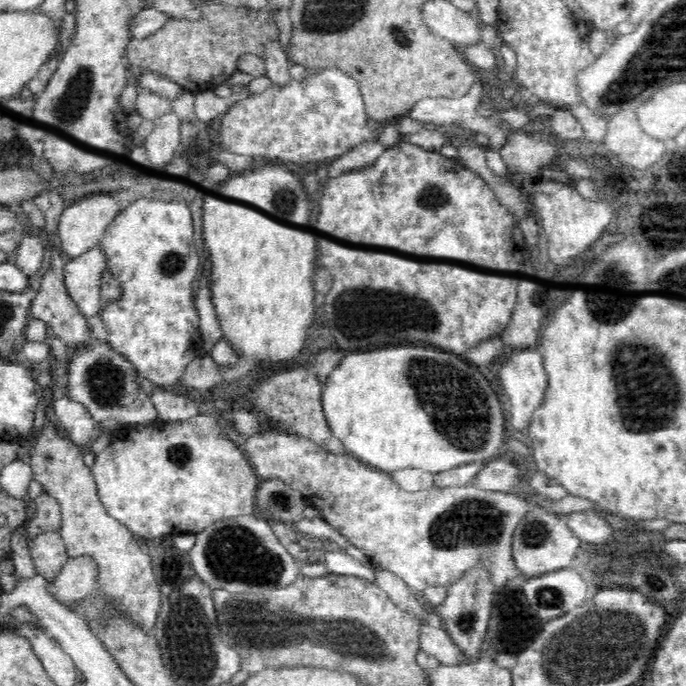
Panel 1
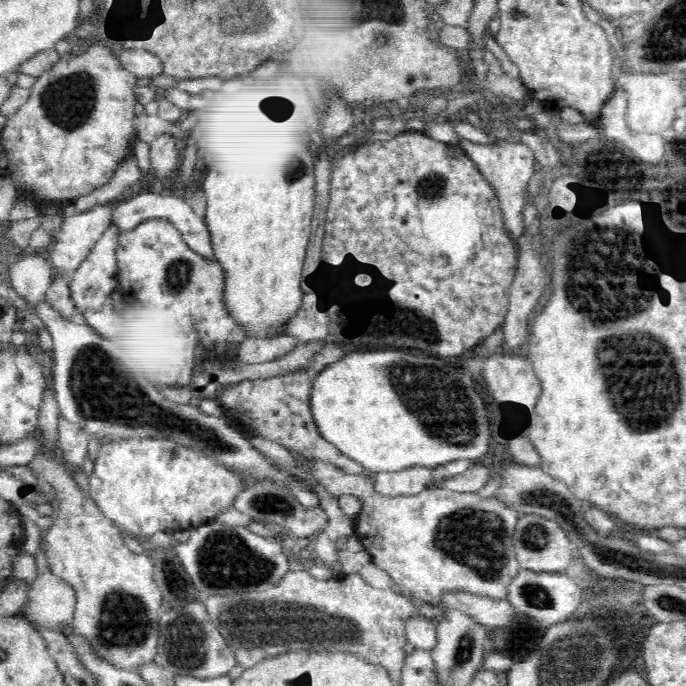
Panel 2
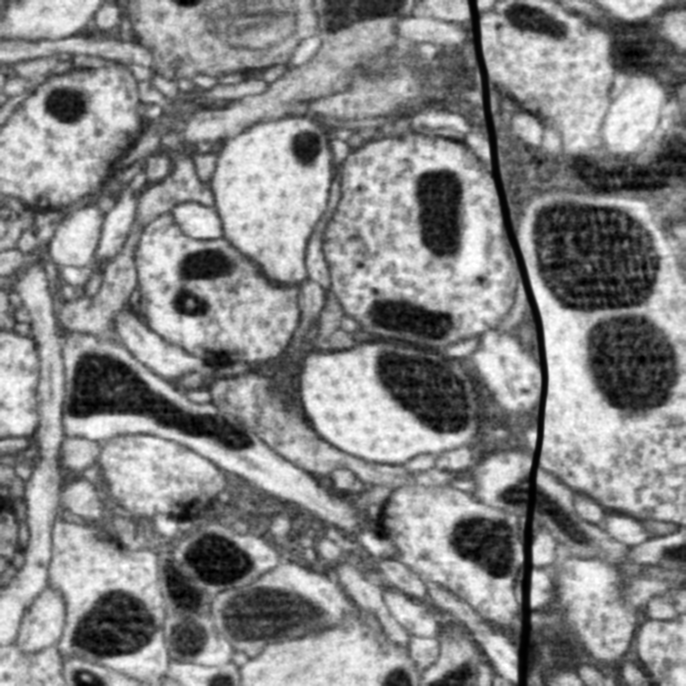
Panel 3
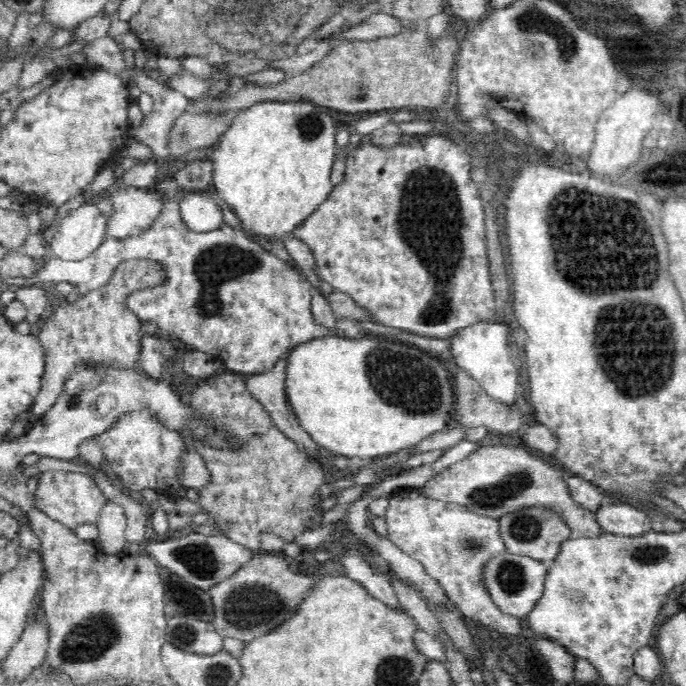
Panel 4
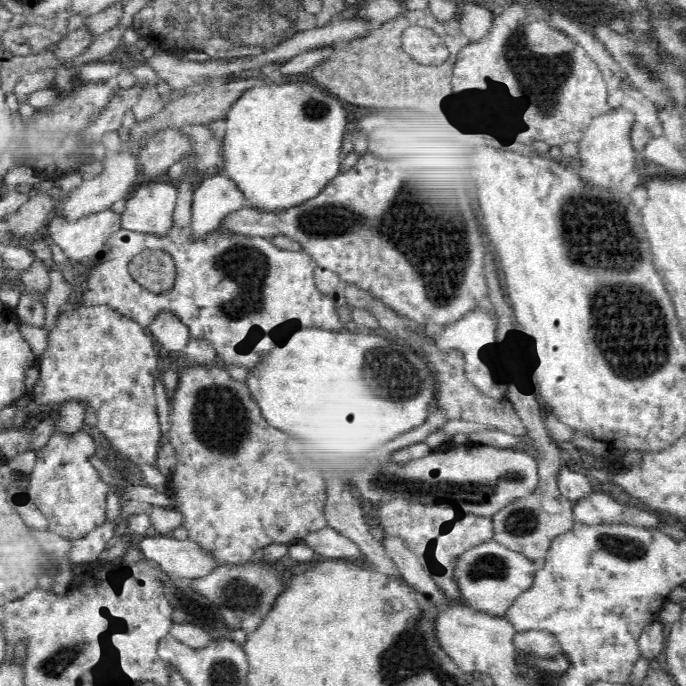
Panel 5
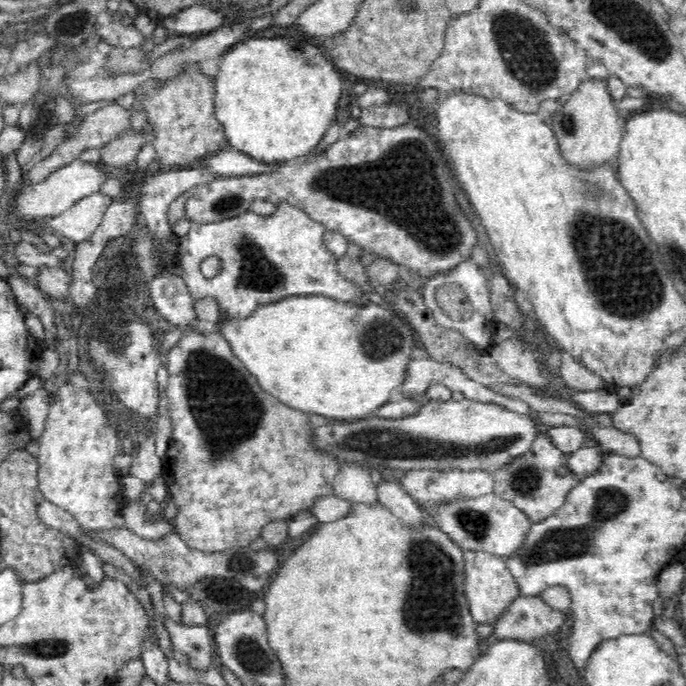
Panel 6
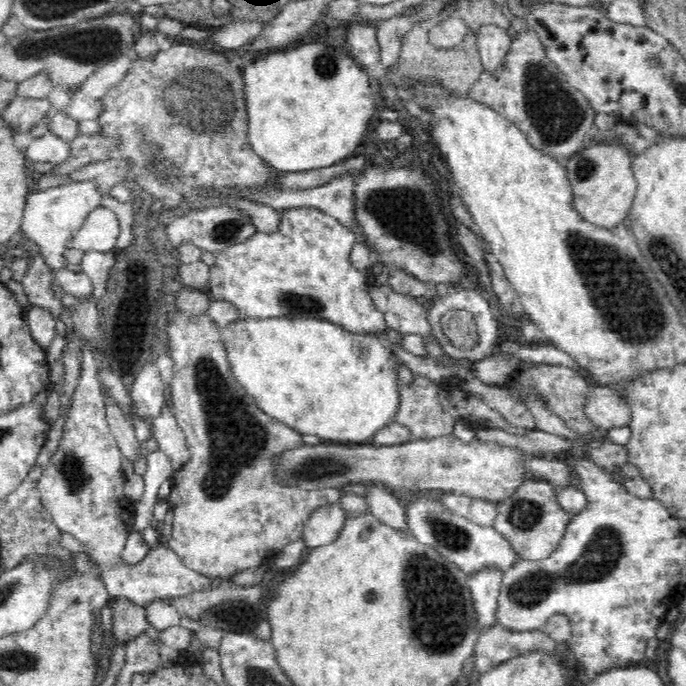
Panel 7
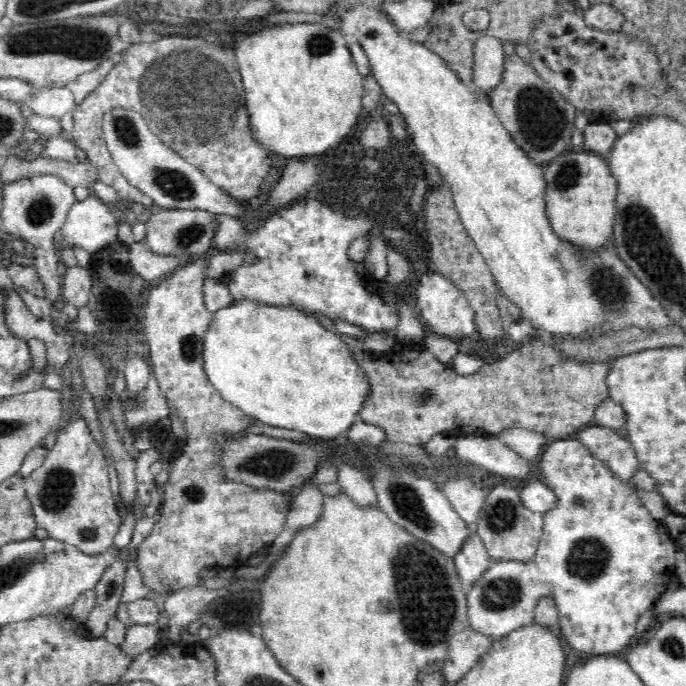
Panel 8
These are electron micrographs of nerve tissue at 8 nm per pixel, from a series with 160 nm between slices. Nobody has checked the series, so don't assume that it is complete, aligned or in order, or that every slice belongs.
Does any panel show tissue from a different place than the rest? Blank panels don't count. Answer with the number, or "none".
none

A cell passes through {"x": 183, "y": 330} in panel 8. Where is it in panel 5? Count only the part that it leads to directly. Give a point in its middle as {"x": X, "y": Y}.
{"x": 241, "y": 484}

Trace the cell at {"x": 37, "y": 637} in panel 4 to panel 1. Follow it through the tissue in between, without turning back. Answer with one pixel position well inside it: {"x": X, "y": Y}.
{"x": 80, "y": 576}

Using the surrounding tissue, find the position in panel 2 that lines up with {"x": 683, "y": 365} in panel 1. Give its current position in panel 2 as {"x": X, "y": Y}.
{"x": 681, "y": 374}

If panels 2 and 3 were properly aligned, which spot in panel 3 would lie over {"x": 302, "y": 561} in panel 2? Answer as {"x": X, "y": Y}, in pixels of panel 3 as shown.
{"x": 307, "y": 561}

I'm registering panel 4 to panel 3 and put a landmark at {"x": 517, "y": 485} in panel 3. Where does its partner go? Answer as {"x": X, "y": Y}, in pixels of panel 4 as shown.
{"x": 507, "y": 486}

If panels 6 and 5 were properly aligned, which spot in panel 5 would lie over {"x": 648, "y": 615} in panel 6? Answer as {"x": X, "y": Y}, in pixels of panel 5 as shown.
{"x": 632, "y": 660}

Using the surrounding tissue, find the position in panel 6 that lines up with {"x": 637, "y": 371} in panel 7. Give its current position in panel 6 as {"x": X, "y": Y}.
{"x": 625, "y": 328}

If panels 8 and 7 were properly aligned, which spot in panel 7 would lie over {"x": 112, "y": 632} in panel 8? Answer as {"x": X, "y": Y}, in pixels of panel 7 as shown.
{"x": 127, "y": 634}

